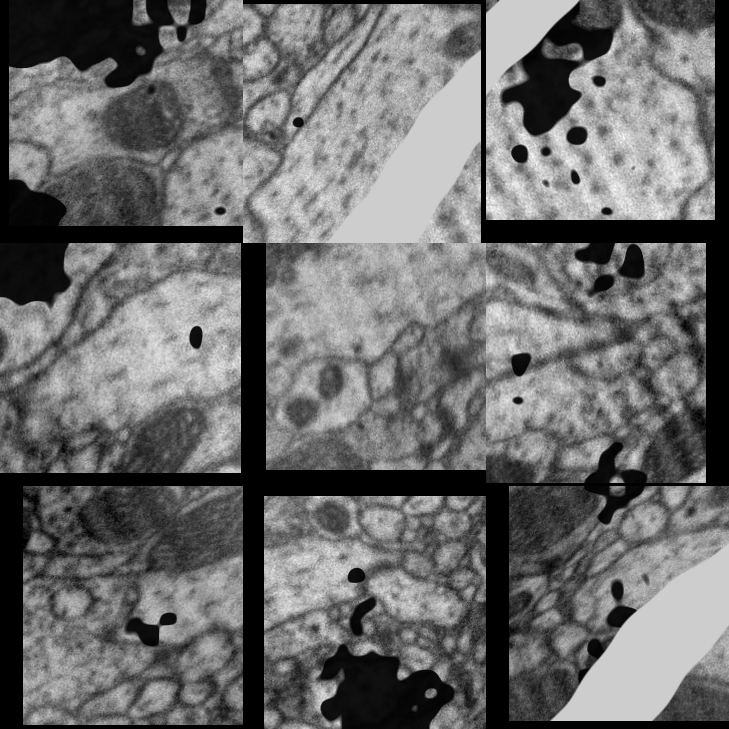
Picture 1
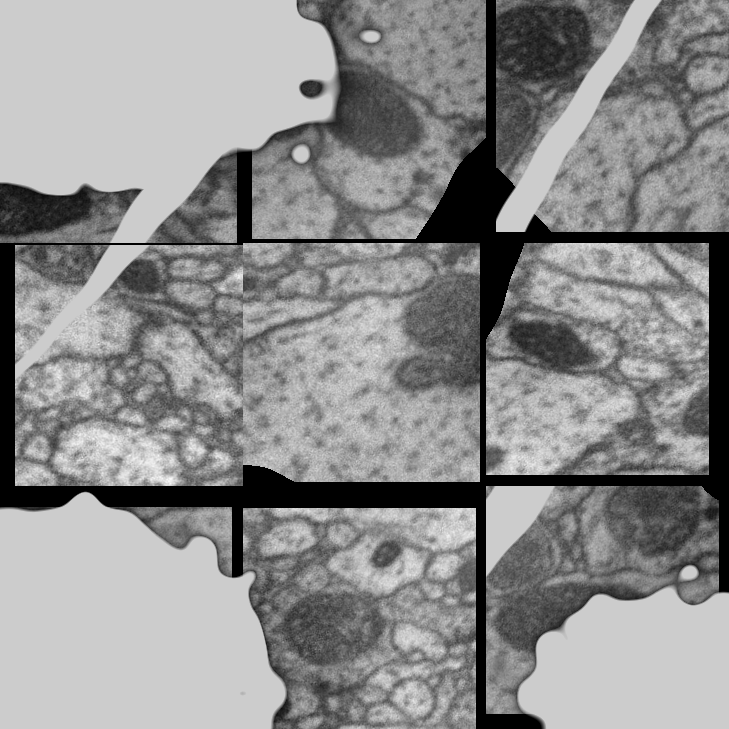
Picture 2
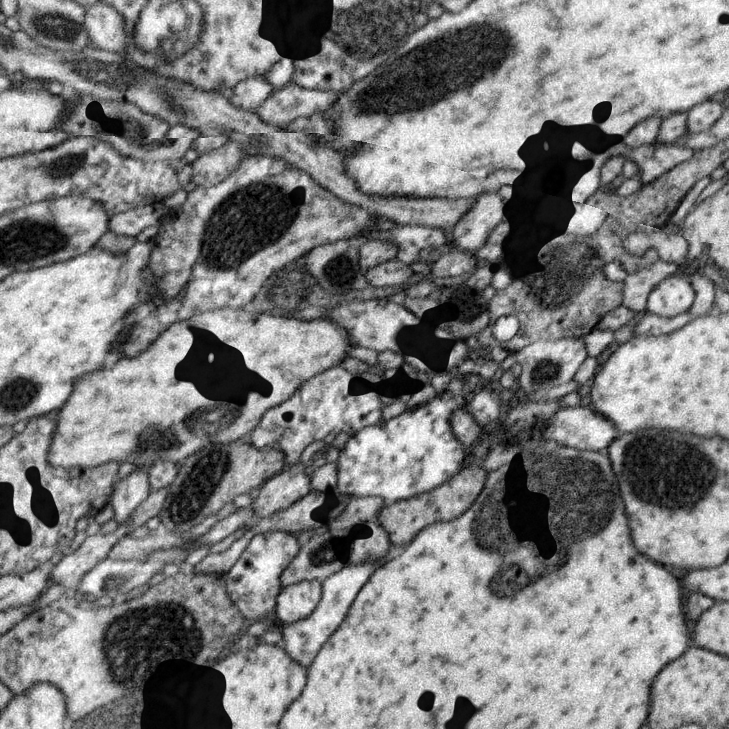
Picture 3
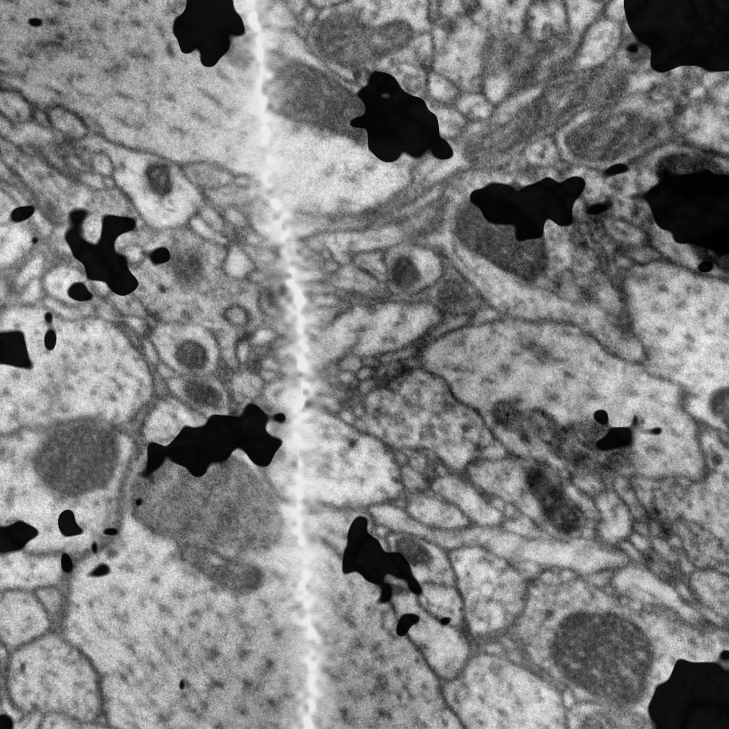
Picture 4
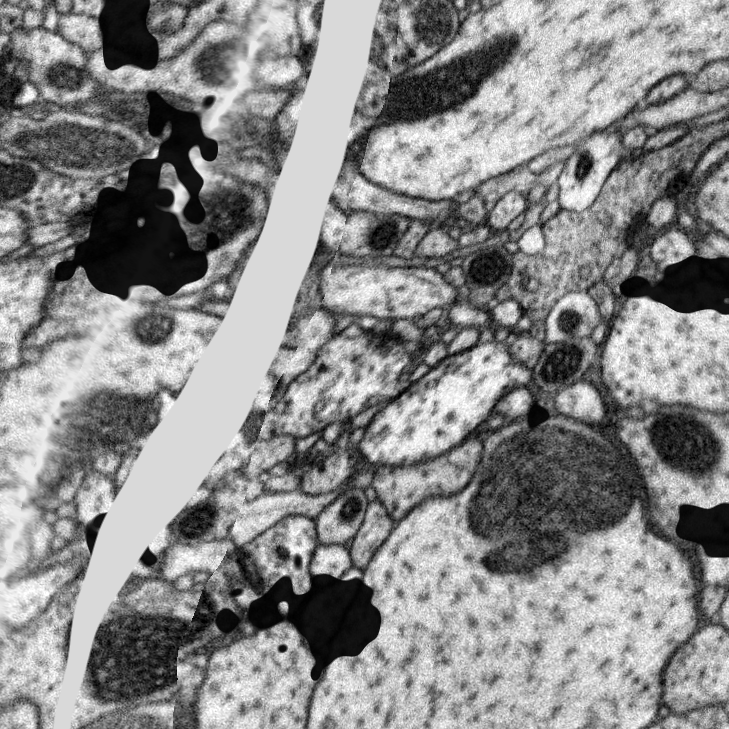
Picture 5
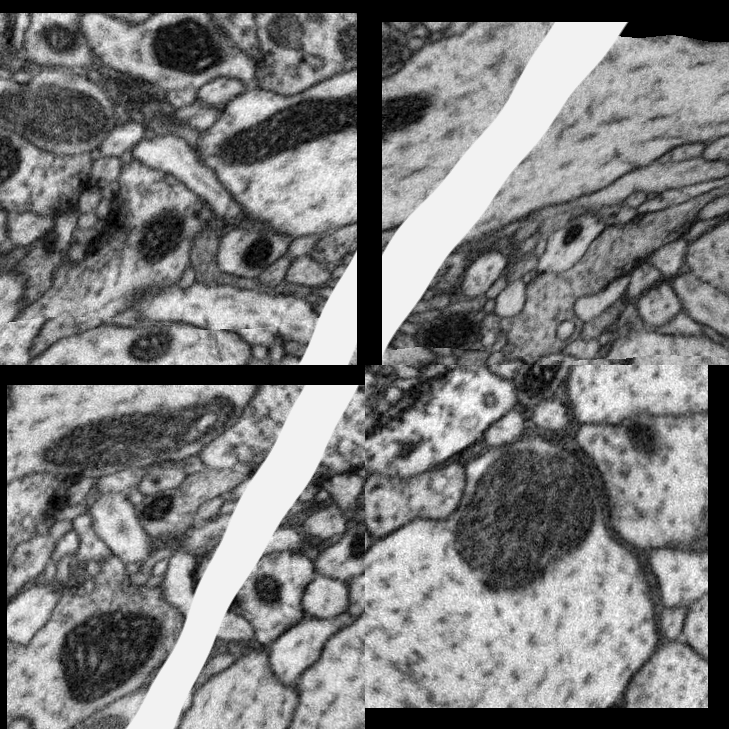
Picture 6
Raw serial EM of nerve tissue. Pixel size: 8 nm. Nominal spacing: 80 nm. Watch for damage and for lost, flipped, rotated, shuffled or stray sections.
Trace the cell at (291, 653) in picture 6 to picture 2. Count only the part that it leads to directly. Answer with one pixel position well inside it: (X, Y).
(244, 321)

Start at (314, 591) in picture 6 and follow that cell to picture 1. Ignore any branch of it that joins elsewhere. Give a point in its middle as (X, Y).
(269, 115)

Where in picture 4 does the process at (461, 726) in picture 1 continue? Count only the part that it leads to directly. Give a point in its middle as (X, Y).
(343, 529)

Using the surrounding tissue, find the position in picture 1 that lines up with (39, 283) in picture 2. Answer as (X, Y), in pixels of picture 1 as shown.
(236, 284)

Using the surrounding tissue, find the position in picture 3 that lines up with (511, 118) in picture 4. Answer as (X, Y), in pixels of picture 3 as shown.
(204, 107)

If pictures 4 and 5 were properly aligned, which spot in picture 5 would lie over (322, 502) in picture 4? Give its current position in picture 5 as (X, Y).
(426, 460)

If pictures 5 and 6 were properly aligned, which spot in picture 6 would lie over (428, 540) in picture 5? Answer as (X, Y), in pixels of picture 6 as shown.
(421, 556)

